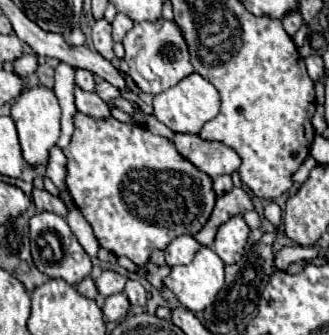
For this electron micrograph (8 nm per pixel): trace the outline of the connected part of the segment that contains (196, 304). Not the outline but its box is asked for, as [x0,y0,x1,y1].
[164,247,224,313]

